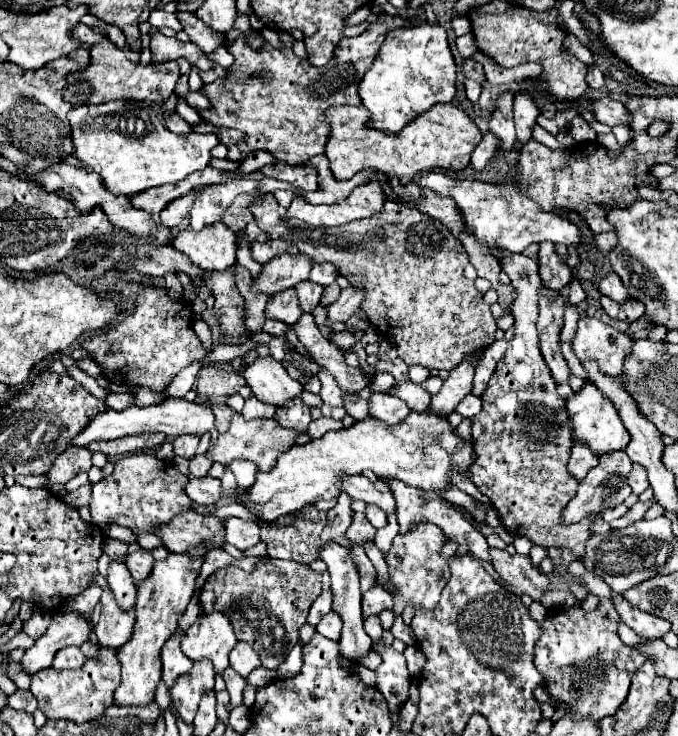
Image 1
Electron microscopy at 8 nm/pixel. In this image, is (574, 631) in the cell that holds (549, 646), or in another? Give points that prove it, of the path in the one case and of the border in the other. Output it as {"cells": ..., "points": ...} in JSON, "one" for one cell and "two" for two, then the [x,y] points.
{"cells":"one","points":[[557,650]]}

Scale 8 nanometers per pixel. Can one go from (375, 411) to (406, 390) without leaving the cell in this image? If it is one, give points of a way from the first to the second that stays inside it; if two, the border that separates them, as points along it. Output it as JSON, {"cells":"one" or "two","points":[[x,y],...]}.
{"cells":"two","points":[[387,392],[391,393],[392,395],[395,395],[397,398],[402,399],[402,401],[405,401],[407,403],[407,406],[411,409],[411,411]]}

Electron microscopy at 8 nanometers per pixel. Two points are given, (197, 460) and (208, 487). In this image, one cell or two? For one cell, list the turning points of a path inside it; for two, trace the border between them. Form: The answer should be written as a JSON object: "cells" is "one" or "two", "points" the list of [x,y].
{"cells":"two","points":[[189,480],[204,478],[207,477],[209,474]]}

